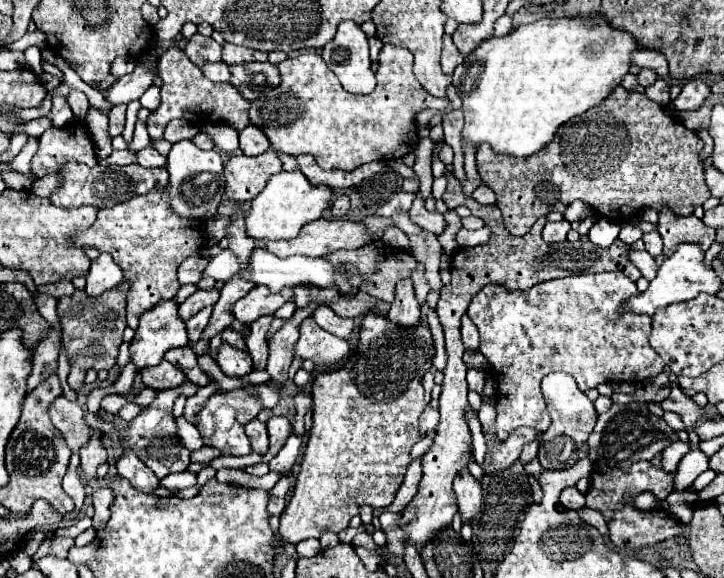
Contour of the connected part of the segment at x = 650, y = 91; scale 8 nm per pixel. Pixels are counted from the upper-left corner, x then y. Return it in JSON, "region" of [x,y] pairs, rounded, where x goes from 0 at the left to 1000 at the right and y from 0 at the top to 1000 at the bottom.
{"region":[[[907,135],[905,145],[894,149],[894,152],[891,152],[891,163],[894,163],[899,173],[905,173],[907,180],[913,180],[913,183],[921,183],[921,180],[927,176],[927,173],[924,173],[924,145],[921,145],[916,135]]]}

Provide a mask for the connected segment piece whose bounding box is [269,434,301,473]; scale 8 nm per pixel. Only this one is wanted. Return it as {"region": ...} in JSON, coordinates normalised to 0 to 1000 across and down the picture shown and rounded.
{"region":[[[402,751],[396,768],[385,779],[385,785],[372,799],[373,815],[392,818],[405,810],[407,796],[410,796],[410,785],[413,785],[413,772],[416,772],[416,758]]]}

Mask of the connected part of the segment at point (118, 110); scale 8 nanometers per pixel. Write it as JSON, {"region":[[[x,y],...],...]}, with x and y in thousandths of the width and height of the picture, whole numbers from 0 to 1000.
{"region":[[[164,180],[164,183],[156,183],[153,194],[151,194],[151,221],[148,221],[148,232],[151,239],[159,239],[170,228],[170,218],[173,218],[173,180]]]}

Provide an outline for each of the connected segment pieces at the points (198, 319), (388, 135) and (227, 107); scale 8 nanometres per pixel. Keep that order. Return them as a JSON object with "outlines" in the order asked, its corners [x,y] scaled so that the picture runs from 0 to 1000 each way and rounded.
{"outlines":[[[[291,529],[280,533],[275,543],[269,543],[261,557],[258,557],[258,578],[261,578],[261,592],[258,599],[267,602],[267,595],[272,595],[272,588],[278,585],[278,574],[283,571],[283,564],[289,561],[289,547],[291,547]]],[[[532,76],[523,90],[523,121],[521,121],[521,152],[507,166],[482,163],[471,152],[465,131],[452,118],[435,90],[421,90],[407,100],[396,100],[383,111],[388,125],[388,145],[374,156],[372,166],[347,173],[344,208],[372,239],[374,256],[399,270],[435,270],[435,280],[449,294],[477,294],[485,298],[493,287],[515,277],[543,277],[557,273],[570,260],[570,246],[576,249],[573,225],[573,197],[587,187],[617,187],[623,180],[620,170],[601,170],[576,142],[570,128],[570,97],[562,83]]],[[[244,76],[231,83],[220,97],[220,135],[225,138],[222,183],[214,194],[209,194],[203,204],[203,225],[206,225],[206,235],[211,235],[211,242],[225,239],[225,225],[231,211],[239,206],[256,206],[272,215],[283,215],[289,208],[308,211],[308,215],[325,218],[327,225],[336,225],[338,218],[344,218],[344,208],[341,208],[344,173],[319,145],[300,145],[300,142],[286,138],[278,118],[272,118],[258,100],[256,87],[250,87]]]]}

